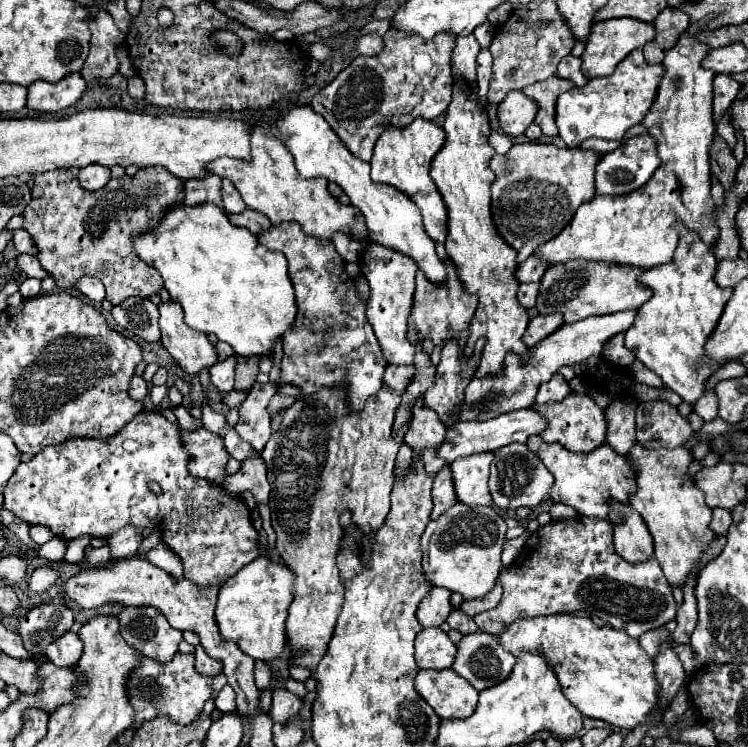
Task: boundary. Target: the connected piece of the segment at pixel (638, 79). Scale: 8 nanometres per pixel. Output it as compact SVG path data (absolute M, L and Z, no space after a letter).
M636 49L618 63L612 75L594 77L584 87L574 87L566 93L560 93L556 101L556 125L562 141L568 147L578 147L588 137L622 139L626 129L642 123L642 117L656 97L662 73L662 65L646 63L642 57L642 49Z

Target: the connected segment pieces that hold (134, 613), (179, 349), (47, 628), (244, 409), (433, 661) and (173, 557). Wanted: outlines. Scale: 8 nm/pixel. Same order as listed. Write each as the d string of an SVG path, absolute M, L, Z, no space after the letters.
M124 607L116 615L124 641L146 657L170 661L182 641L182 631L170 627L154 607Z
M162 301L158 311L158 327L162 331L160 341L186 373L198 373L200 369L212 367L216 363L218 355L214 345L206 339L204 333L198 333L184 323L178 301Z
M52 603L30 609L24 617L20 617L18 633L32 655L42 655L52 641L70 631L72 623L74 611L60 603Z
M280 379L276 383L266 383L266 385L254 385L254 391L248 393L248 399L240 407L240 419L236 423L236 433L254 445L254 449L262 451L264 445L270 439L270 417L266 413L266 405L272 399L272 395L278 393Z
M422 629L416 635L416 663L420 669L450 669L456 657L456 645L448 639L448 635L438 629Z
M162 543L156 545L154 549L150 549L150 551L146 553L146 559L148 559L152 565L156 565L156 567L168 571L168 575L172 575L174 579L184 579L184 571L182 571L182 563L180 563L178 555L172 553L170 549L166 549Z

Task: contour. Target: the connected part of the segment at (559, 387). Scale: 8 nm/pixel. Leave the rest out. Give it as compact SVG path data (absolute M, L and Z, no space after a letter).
M556 373L556 375L552 375L552 379L548 383L540 385L538 395L536 395L536 403L542 405L548 401L562 401L568 393L570 393L568 381L560 373Z

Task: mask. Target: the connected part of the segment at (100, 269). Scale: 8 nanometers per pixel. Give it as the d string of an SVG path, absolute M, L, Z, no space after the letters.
M162 167L140 169L134 177L112 179L98 191L80 187L70 169L54 169L34 175L32 199L22 213L22 227L30 233L38 247L40 265L54 277L56 287L70 289L80 277L96 277L106 287L106 299L112 305L132 295L150 297L162 289L162 277L144 263L132 249L130 237L150 229L160 213L184 199L184 181Z

